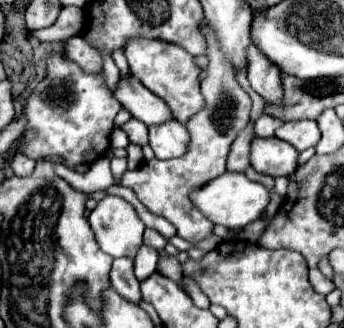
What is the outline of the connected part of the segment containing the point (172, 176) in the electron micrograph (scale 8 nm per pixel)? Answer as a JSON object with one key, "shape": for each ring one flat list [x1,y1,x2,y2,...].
{"shape":[[206,19,200,21,200,31,206,39,206,57,208,57,208,67,206,67,206,77,202,79,202,95,204,95,204,107,198,111,194,117,188,119,186,127,190,131,190,151,178,159,152,159,146,161,142,167,134,171,126,171,120,179,118,185,130,187,136,197,156,215,168,219,178,235,186,241,202,241,212,235,214,223,208,221,196,205,190,201,190,193,204,187,212,179,220,177,226,171,226,157,230,151,232,141,236,135,248,125,250,121,250,107,252,99,248,93,240,87,234,75,234,67,230,59,220,51,218,37,214,31,208,27]]}

